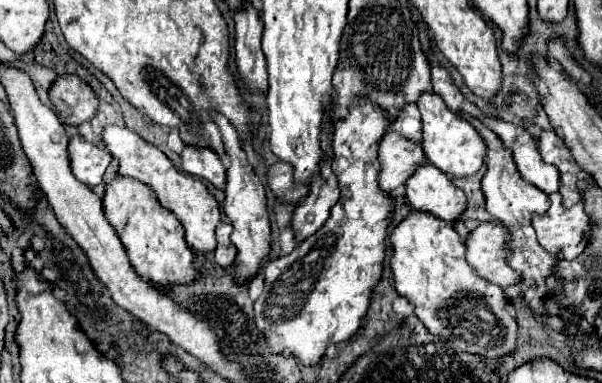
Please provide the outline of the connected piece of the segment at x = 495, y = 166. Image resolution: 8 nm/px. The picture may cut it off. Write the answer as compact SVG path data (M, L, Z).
M460 112L460 118L468 120L478 130L478 134L484 138L484 142L488 146L488 152L486 152L486 166L488 168L486 168L486 174L482 176L482 192L486 198L486 210L508 228L508 238L506 238L506 250L510 250L508 264L522 274L522 284L526 286L524 300L528 302L528 306L532 308L534 314L544 314L546 310L544 310L542 300L548 292L544 280L552 274L552 266L558 262L558 258L552 254L546 254L546 250L538 244L534 228L530 224L530 216L534 212L546 212L550 202L546 202L544 192L536 190L536 186L532 186L520 178L516 164L512 160L512 152L504 148L500 136L496 132L488 130L478 118L472 118L468 114Z

